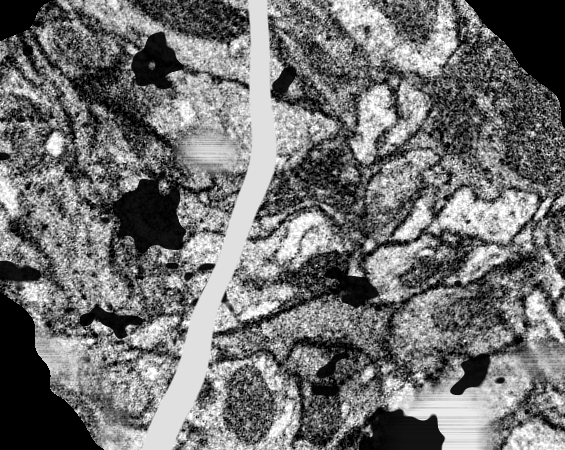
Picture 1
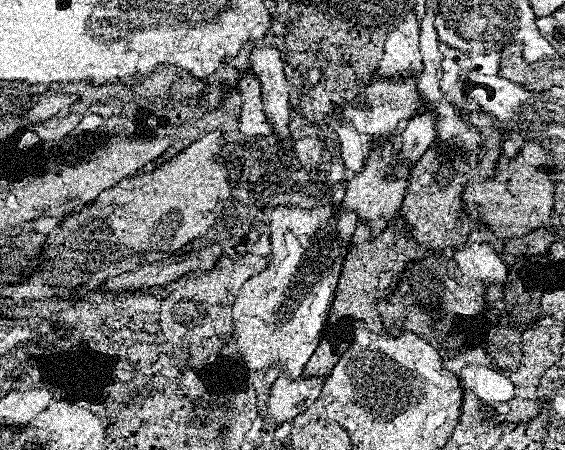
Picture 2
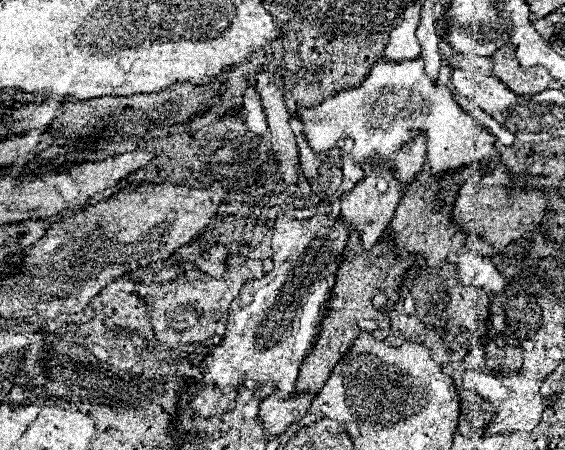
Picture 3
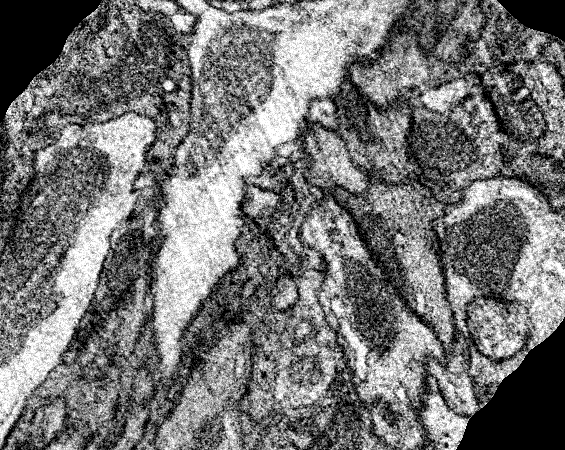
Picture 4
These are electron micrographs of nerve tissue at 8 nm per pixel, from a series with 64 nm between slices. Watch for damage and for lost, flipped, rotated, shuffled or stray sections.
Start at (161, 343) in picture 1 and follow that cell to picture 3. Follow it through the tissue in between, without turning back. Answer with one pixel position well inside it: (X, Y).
(278, 411)

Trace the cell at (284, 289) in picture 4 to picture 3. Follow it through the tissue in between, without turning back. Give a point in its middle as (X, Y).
(213, 262)

